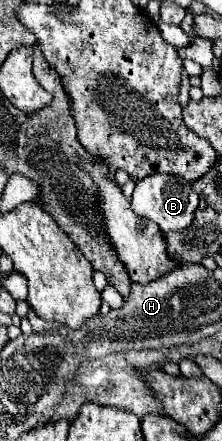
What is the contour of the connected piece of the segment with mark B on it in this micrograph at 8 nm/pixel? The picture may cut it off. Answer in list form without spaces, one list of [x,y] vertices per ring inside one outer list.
[[[146,175],[144,179],[136,181],[132,193],[132,209],[154,221],[160,231],[182,231],[194,219],[194,211],[198,209],[198,195],[194,193],[192,185],[180,175]]]

